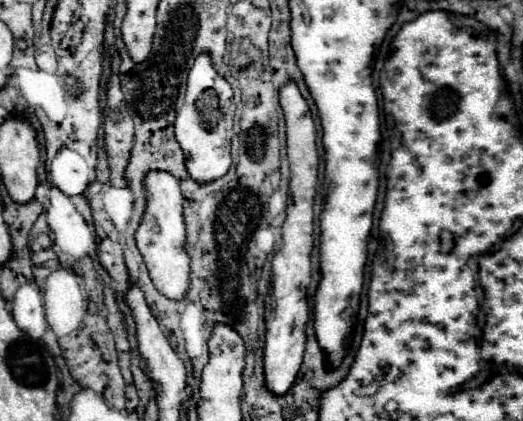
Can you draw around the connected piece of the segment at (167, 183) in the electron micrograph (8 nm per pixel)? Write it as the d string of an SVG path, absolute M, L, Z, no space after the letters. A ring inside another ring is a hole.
M148 171L144 177L146 193L146 211L142 215L140 227L136 229L136 245L144 257L144 263L150 271L150 279L162 295L168 299L182 299L188 291L188 253L184 249L186 233L182 219L182 193L178 181L168 171Z

